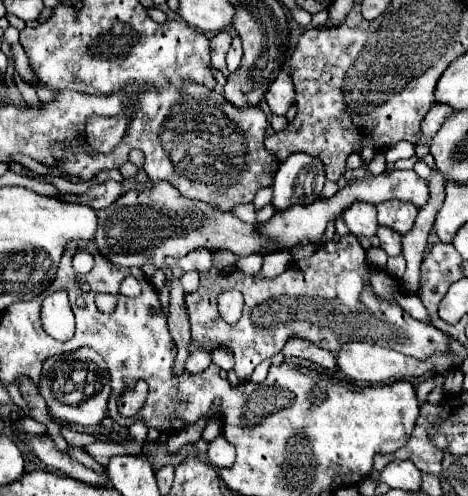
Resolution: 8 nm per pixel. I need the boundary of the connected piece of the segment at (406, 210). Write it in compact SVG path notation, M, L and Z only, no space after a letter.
M387 200L387 202L377 204L377 212L379 212L379 224L399 234L407 234L415 226L417 208L409 202Z

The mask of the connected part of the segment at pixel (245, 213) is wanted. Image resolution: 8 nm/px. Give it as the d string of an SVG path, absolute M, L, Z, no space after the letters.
M253 204L237 205L232 212L243 222L256 223L256 212Z

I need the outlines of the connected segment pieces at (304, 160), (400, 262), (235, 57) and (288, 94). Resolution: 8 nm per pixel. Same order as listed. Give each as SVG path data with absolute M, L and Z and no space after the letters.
M295 152L281 162L275 174L271 200L275 212L283 212L295 204L313 204L323 190L323 182L323 164L317 158L305 156L303 152Z
M403 256L389 258L385 270L387 270L389 276L393 276L395 280L401 280L401 278L403 278L403 272L405 272L405 258L403 258Z
M235 36L235 38L233 38L233 44L231 44L231 48L229 48L229 54L227 54L227 68L229 68L229 72L235 72L235 70L237 70L239 62L241 62L241 56L243 56L241 38Z
M279 72L277 80L271 84L269 92L265 94L265 100L267 100L273 114L285 116L289 106L295 102L293 82L291 82L291 76L287 72Z

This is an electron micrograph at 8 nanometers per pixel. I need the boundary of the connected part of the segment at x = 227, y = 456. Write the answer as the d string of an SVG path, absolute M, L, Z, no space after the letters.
M219 434L213 442L209 442L207 456L209 456L211 464L215 464L217 468L225 468L225 466L233 464L233 460L235 460L235 448Z

